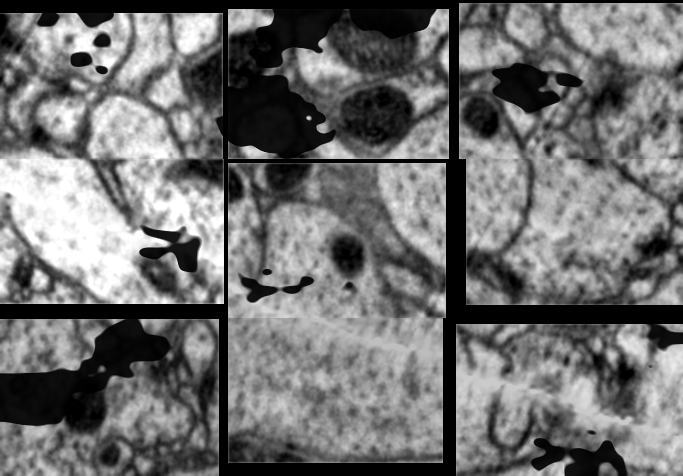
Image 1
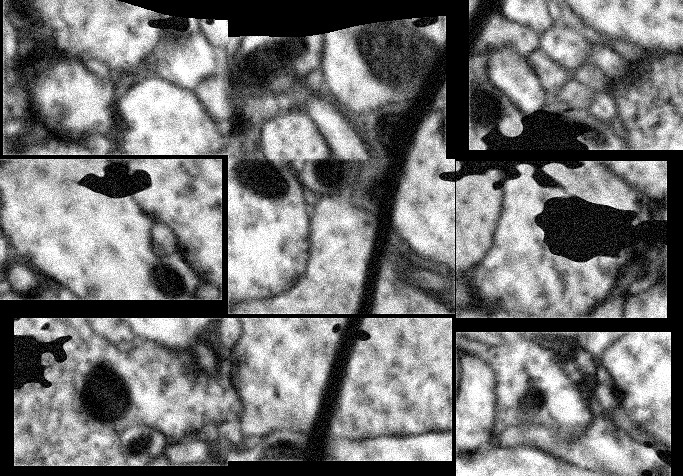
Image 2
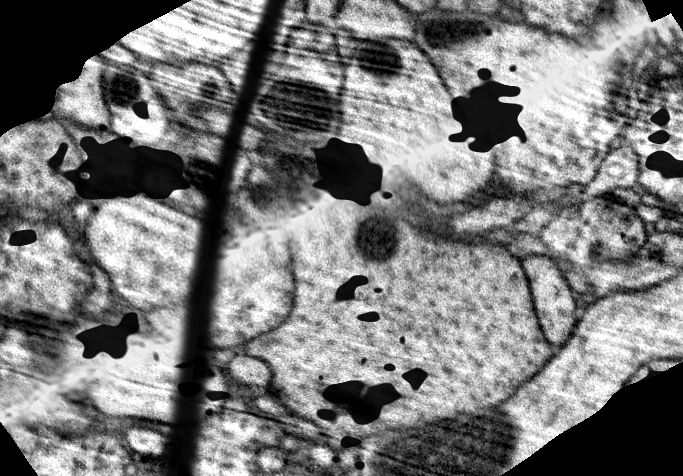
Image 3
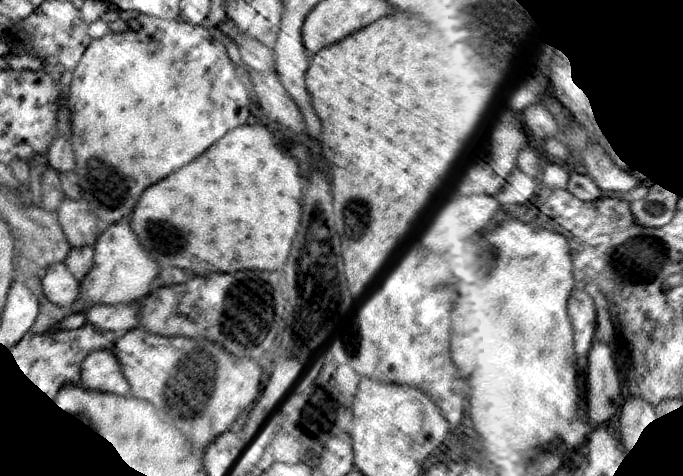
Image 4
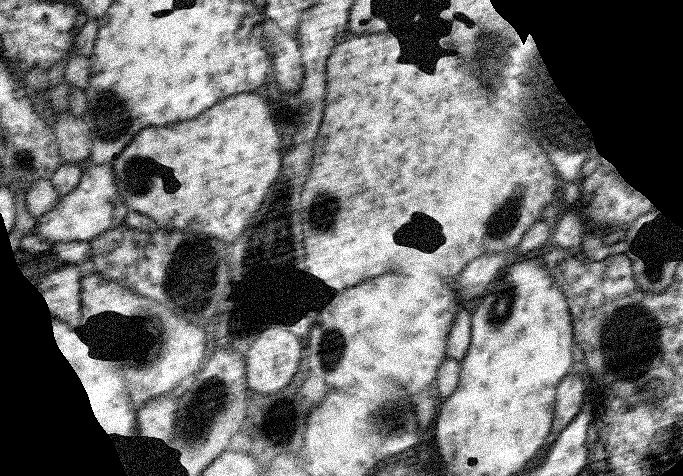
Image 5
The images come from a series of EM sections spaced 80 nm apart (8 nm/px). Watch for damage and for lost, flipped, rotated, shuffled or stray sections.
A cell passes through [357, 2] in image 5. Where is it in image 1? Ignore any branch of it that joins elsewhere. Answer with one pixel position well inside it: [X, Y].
[513, 418]

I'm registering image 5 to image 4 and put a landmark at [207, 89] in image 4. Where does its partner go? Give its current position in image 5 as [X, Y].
[234, 50]

